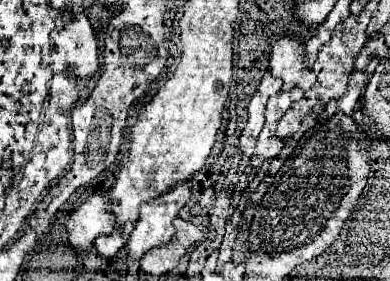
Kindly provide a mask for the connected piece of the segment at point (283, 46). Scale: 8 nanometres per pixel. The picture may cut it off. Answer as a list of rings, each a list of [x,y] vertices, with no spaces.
[[[290,36],[280,38],[270,54],[270,66],[268,70],[274,72],[274,76],[284,80],[284,88],[302,88],[310,90],[316,82],[314,72],[304,64],[304,44],[300,40],[294,40]]]

